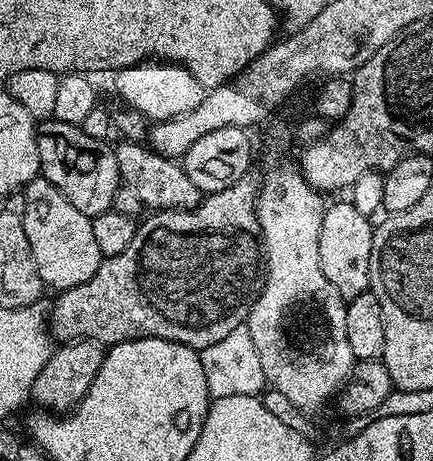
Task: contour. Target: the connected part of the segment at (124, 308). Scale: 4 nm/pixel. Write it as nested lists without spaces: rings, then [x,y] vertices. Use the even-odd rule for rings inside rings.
[[[250,175],[244,176],[236,183],[232,183],[232,187],[228,187],[224,191],[205,194],[202,200],[192,209],[163,209],[151,212],[149,214],[150,218],[147,216],[135,228],[132,243],[128,243],[128,247],[124,247],[124,251],[120,251],[120,255],[112,255],[103,259],[96,271],[96,275],[92,275],[92,279],[88,283],[80,283],[80,287],[63,289],[55,296],[58,298],[53,298],[50,307],[50,332],[55,342],[95,341],[103,345],[103,347],[109,347],[119,345],[125,341],[155,337],[156,339],[187,345],[190,349],[200,351],[204,347],[212,347],[212,343],[216,343],[219,339],[224,339],[224,335],[230,334],[231,331],[236,331],[236,327],[245,325],[246,318],[249,317],[252,307],[260,295],[264,280],[262,232],[258,222],[257,206],[259,182],[257,180],[253,181],[252,178],[253,176]]]

